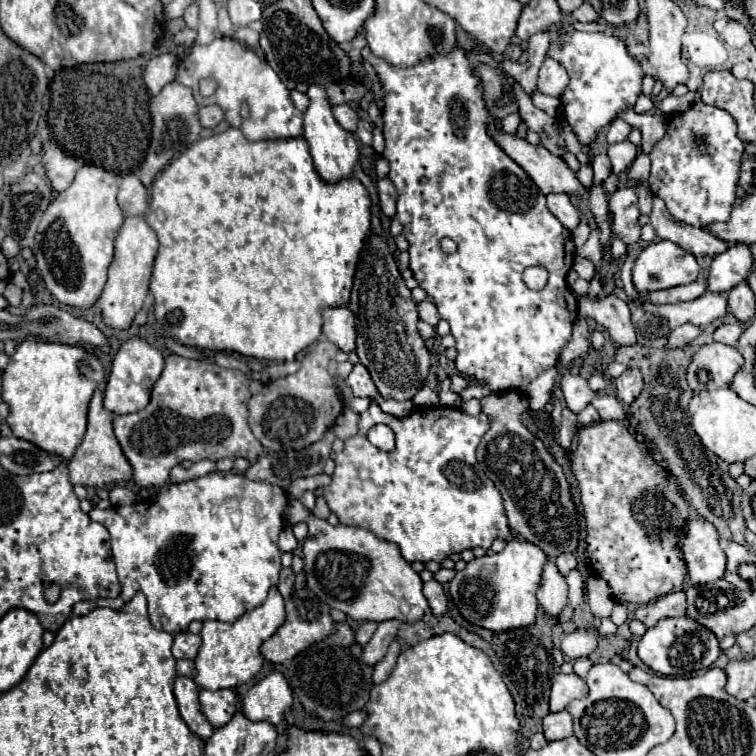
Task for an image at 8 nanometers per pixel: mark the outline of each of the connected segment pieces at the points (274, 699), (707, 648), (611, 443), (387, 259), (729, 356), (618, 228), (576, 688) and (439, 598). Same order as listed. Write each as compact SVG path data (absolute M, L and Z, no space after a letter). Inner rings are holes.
M271 673L253 685L243 697L243 715L251 721L267 721L279 725L291 707L293 695L281 673Z
M675 617L675 619L663 619L655 627L647 629L647 633L639 641L637 653L639 659L659 675L689 677L695 671L709 669L721 655L721 649L717 637L709 629L705 629L703 625L699 625L689 617Z
M601 421L579 429L579 447L575 453L573 473L579 483L583 517L587 523L587 557L593 571L607 581L619 603L645 605L679 587L687 569L677 543L685 519L691 515L691 505L675 477L667 477L655 459L639 447L633 435L619 421Z
M371 229L359 253L353 279L349 309L357 317L357 357L367 367L383 399L407 401L423 387L429 373L429 351L417 331L417 305L409 299L411 291L403 283L387 239ZM397 351L397 353L395 353Z
M723 343L703 345L687 369L687 383L693 391L711 391L729 385L743 367L743 357L735 347Z
M631 187L617 189L611 195L611 211L615 213L613 223L613 235L623 239L627 245L637 243L641 239L641 227L639 227L639 207L637 207L637 195Z
M575 673L555 675L553 687L551 687L551 713L567 709L567 705L573 699L583 699L583 697L587 697L587 693L589 693L587 683L581 677L577 677Z
M431 579L431 581L423 583L423 595L427 597L429 609L431 609L435 615L445 615L445 613L447 613L447 597L445 597L443 587L441 587L439 581Z

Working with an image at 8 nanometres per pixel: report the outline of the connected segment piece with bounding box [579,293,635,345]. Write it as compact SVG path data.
M611 293L595 301L579 297L579 315L585 319L595 319L599 325L603 325L615 343L619 345L635 343L635 329L631 323L629 305L617 295Z

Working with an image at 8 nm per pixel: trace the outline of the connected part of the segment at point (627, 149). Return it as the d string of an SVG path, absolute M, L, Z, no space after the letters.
M621 141L617 145L611 145L609 151L607 151L607 155L611 157L611 171L615 175L619 175L627 167L631 167L633 159L637 157L637 153L639 153L639 147L633 145L631 141Z

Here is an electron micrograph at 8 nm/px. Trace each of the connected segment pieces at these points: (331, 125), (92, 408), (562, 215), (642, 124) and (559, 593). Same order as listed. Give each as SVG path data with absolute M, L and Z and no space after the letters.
M311 85L309 91L307 91L307 97L309 97L311 103L309 103L309 109L303 115L303 119L305 119L303 137L309 145L309 151L311 151L311 157L313 157L313 163L315 163L315 171L321 175L323 181L339 183L341 179L351 177L355 163L359 159L359 143L357 143L353 133L345 131L335 121L331 105L329 105L327 95L325 95L325 89L321 85Z
M99 387L93 393L93 399L89 403L89 421L87 421L87 433L77 447L73 459L69 461L69 479L73 485L83 485L83 487L105 487L113 483L125 483L131 479L133 471L131 465L127 463L115 433L113 433L113 413L103 407L103 389Z
M550 193L546 196L549 211L569 229L573 231L579 225L579 211L573 207L571 198L564 193Z
M623 109L619 111L619 117L623 121L627 121L631 127L637 127L643 133L643 141L641 141L641 151L643 153L651 153L653 145L665 135L667 131L667 123L665 117L659 113L635 113L633 109Z
M549 559L543 569L541 587L537 591L537 601L539 601L539 607L545 611L545 615L551 619L557 619L569 603L565 577L557 571L557 565L553 559Z

